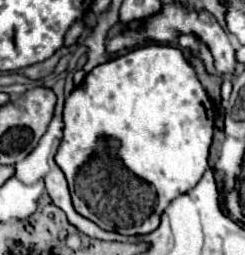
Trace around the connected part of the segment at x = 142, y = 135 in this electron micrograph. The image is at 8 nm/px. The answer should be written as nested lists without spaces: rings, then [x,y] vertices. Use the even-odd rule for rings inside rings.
[[[150,43],[150,45],[142,45],[142,47],[136,47],[136,49],[130,49],[128,53],[120,55],[120,57],[114,57],[114,59],[94,67],[84,77],[84,81],[64,101],[64,137],[62,137],[58,153],[56,153],[56,163],[64,171],[64,175],[68,179],[68,187],[70,187],[74,209],[80,215],[84,215],[86,219],[94,221],[98,227],[106,229],[106,231],[118,231],[122,235],[146,235],[146,233],[154,231],[160,225],[160,215],[168,207],[168,203],[174,197],[182,195],[182,193],[188,193],[200,181],[200,177],[204,175],[204,171],[208,167],[208,151],[210,151],[210,145],[212,145],[216,114],[214,103],[208,97],[208,93],[202,87],[202,83],[198,81],[192,63],[188,63],[188,59],[184,57],[180,47],[162,45],[162,43]],[[94,151],[118,151],[118,157],[116,159],[94,157]]]

